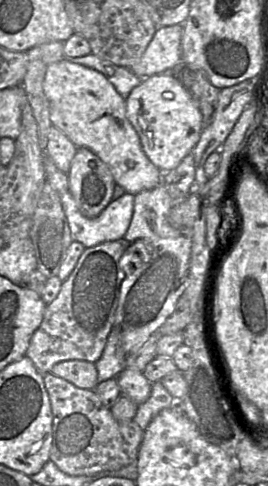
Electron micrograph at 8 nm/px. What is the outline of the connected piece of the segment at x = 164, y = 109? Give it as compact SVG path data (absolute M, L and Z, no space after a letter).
M161 73L141 79L126 102L126 117L139 136L148 159L161 171L176 168L197 144L203 130L202 114L191 93L174 73Z

